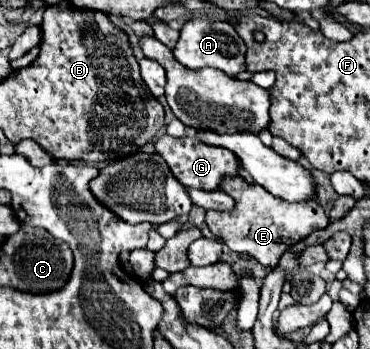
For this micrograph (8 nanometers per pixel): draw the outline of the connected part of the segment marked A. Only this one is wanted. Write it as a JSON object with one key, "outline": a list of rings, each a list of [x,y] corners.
{"outline":[[[191,18],[183,24],[179,30],[179,40],[173,48],[173,56],[179,64],[191,70],[199,68],[217,68],[225,72],[227,76],[235,76],[245,70],[245,42],[239,38],[235,28],[227,20],[217,20],[217,18]]]}

